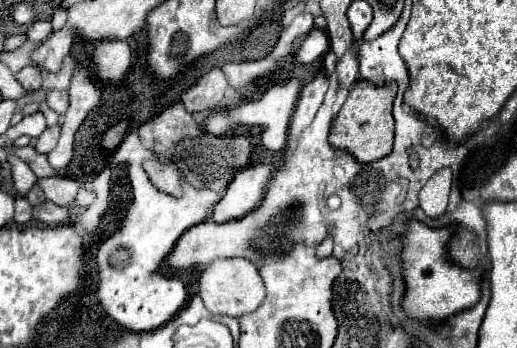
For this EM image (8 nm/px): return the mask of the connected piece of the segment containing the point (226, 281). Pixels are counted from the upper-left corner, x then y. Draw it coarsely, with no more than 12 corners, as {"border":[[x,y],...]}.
{"border":[[218,258],[200,272],[206,310],[238,318],[264,300],[258,268]]}

